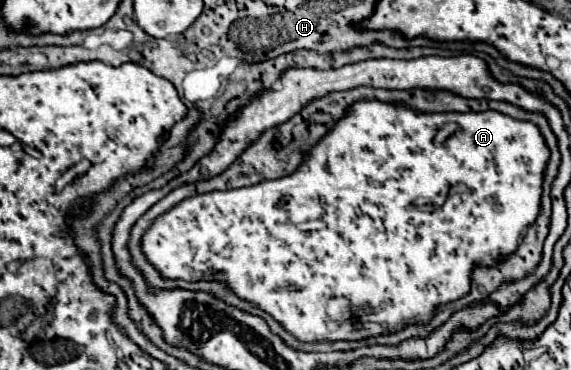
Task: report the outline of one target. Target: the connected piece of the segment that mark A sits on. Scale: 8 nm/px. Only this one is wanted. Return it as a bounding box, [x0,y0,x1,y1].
[141,100,551,344]

